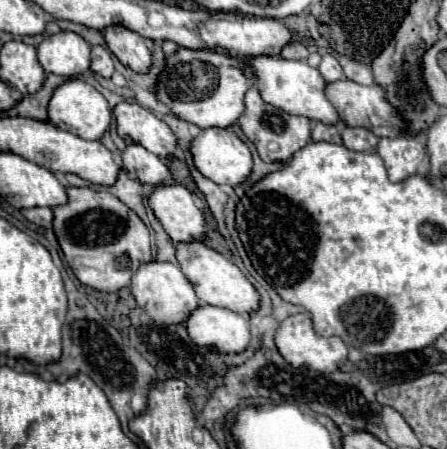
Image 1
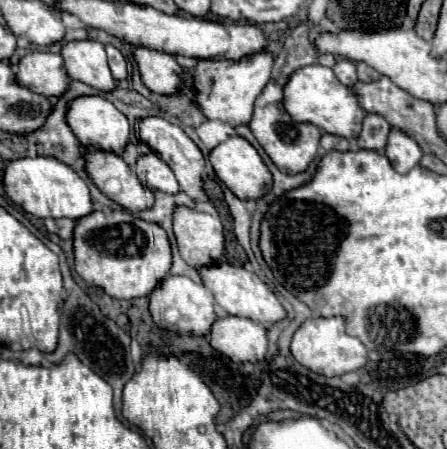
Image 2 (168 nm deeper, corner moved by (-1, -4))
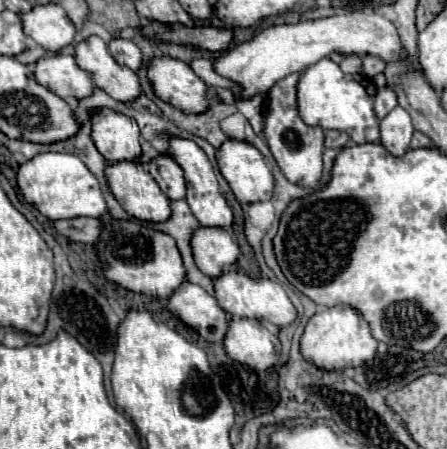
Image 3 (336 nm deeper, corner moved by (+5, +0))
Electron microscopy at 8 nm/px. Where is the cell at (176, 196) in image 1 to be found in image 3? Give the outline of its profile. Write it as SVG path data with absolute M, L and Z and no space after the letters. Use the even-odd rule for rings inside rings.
M200 225L190 237L190 247L198 269L210 279L216 279L222 273L234 269L234 263L240 255L232 233L224 227Z

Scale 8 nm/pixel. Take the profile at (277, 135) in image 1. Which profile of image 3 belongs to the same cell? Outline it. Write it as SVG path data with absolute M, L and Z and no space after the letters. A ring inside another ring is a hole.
M290 73L288 77L280 79L270 91L268 91L268 107L266 107L266 119L264 123L264 139L272 151L272 157L276 159L280 171L290 183L302 185L302 187L316 187L318 179L322 175L322 147L324 147L324 131L320 127L306 125L296 109L296 83L300 73Z

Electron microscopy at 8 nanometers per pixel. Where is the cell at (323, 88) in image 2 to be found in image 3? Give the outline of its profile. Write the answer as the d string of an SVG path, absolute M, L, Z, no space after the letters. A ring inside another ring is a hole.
M324 57L318 63L310 65L300 75L300 81L298 81L298 113L302 115L302 121L306 125L318 125L324 131L328 131L328 129L346 131L354 143L374 143L380 137L380 133L378 133L378 119L374 115L374 109L372 109L374 97L376 97L376 85L374 85L372 79L368 79L364 75L363 79L354 79L352 75L342 73L340 67L334 61L330 61L328 57Z

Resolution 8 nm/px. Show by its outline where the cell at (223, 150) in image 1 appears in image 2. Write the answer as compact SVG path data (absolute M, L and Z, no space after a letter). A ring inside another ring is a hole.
M228 137L216 149L210 151L210 163L220 177L220 181L242 201L260 199L272 187L272 173L264 165L260 153L244 137Z

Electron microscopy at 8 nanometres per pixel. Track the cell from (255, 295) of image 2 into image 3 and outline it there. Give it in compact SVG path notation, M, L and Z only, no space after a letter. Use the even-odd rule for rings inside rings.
M228 271L226 275L220 275L214 279L214 297L222 311L230 313L232 317L254 317L254 319L266 319L278 327L290 325L296 319L296 309L290 303L286 291L280 283L274 283L270 279L252 279L242 271Z

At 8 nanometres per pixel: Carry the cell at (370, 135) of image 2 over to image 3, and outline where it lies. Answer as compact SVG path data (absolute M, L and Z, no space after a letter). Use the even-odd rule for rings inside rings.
M384 87L384 89L380 89L378 95L376 95L376 101L374 101L374 113L376 113L378 119L384 119L396 105L398 105L398 103L396 103L394 91L388 89L388 87Z

